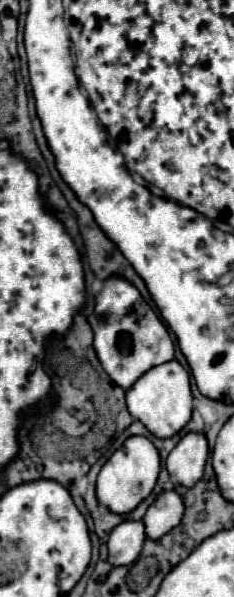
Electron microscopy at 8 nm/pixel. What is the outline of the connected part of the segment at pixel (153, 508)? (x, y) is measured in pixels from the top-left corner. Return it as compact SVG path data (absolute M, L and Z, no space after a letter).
M176 491L160 493L144 515L148 537L160 539L164 533L168 533L180 523L182 515L184 515L184 501Z

